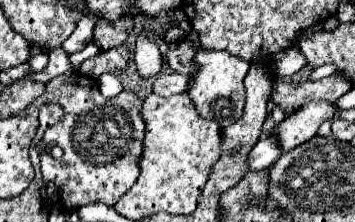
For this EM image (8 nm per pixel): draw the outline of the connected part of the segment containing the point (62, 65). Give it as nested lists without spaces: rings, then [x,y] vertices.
[[[55,48],[55,50],[49,52],[49,64],[47,64],[47,68],[43,72],[39,72],[39,76],[31,74],[31,80],[47,84],[49,80],[53,80],[55,76],[65,74],[65,72],[73,72],[69,56],[67,56],[67,52],[63,48]]]

